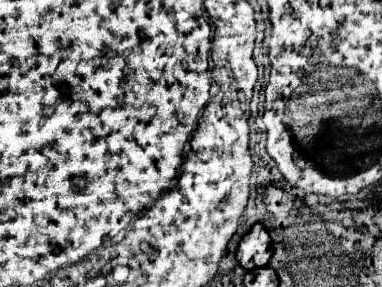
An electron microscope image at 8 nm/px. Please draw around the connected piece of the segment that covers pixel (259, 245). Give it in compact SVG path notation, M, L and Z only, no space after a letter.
M256 223L250 233L246 233L238 245L236 259L244 269L258 269L266 267L272 257L272 241L262 223Z

